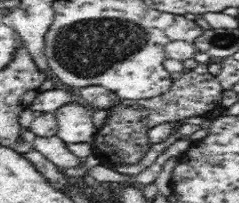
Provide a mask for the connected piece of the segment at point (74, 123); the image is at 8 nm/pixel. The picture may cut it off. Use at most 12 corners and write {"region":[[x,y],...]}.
{"region":[[61,105],[57,137],[91,145],[97,135],[87,105]]}

